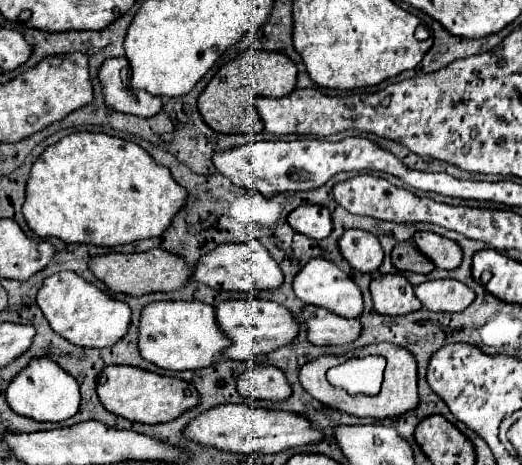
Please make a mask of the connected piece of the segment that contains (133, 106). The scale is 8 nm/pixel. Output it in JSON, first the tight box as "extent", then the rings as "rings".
{"extent":[97,57,163,117],"rings":[[[125,57],[107,59],[99,67],[97,77],[103,89],[105,105],[119,113],[129,113],[137,117],[153,117],[163,107],[163,99],[153,97],[147,91],[139,91],[139,89],[131,89],[129,85],[123,85],[121,71],[127,67],[129,63]]]}

